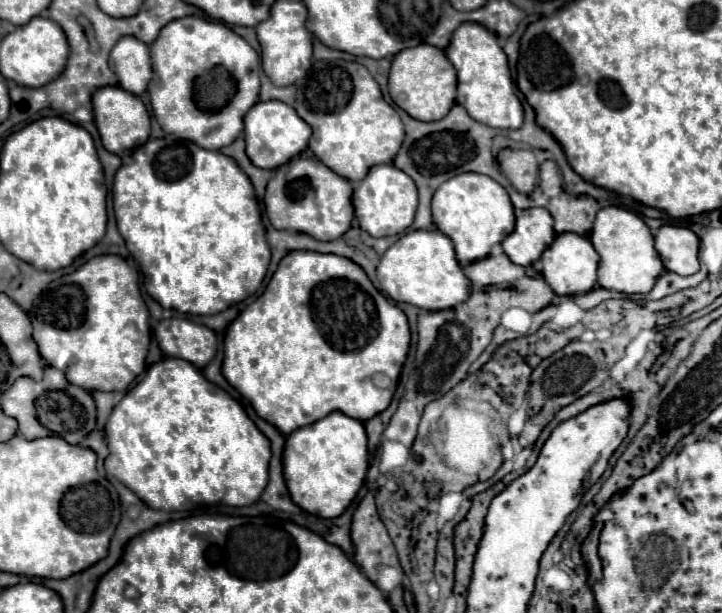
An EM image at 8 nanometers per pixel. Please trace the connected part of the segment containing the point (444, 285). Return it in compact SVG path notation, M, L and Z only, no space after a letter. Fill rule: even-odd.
M409 231L391 245L377 267L381 291L393 301L411 303L427 311L451 309L469 297L469 279L465 279L459 261L455 259L453 243L441 231Z

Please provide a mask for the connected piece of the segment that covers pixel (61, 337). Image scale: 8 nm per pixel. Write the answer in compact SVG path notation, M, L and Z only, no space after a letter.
M119 255L93 257L75 273L51 281L35 299L29 311L33 323L33 339L47 365L61 369L69 383L89 391L125 391L131 381L145 369L145 357L151 343L149 311L137 283L137 269Z

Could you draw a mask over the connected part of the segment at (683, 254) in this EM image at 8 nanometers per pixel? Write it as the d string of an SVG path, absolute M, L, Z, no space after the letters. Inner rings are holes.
M663 225L655 235L655 249L667 271L677 275L693 275L699 271L699 237L691 229Z

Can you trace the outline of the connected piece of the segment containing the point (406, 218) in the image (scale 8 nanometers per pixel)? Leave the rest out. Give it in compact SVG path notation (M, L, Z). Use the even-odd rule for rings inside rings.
M375 165L353 193L353 207L359 227L371 237L387 237L403 233L417 211L417 187L409 175L393 165Z

